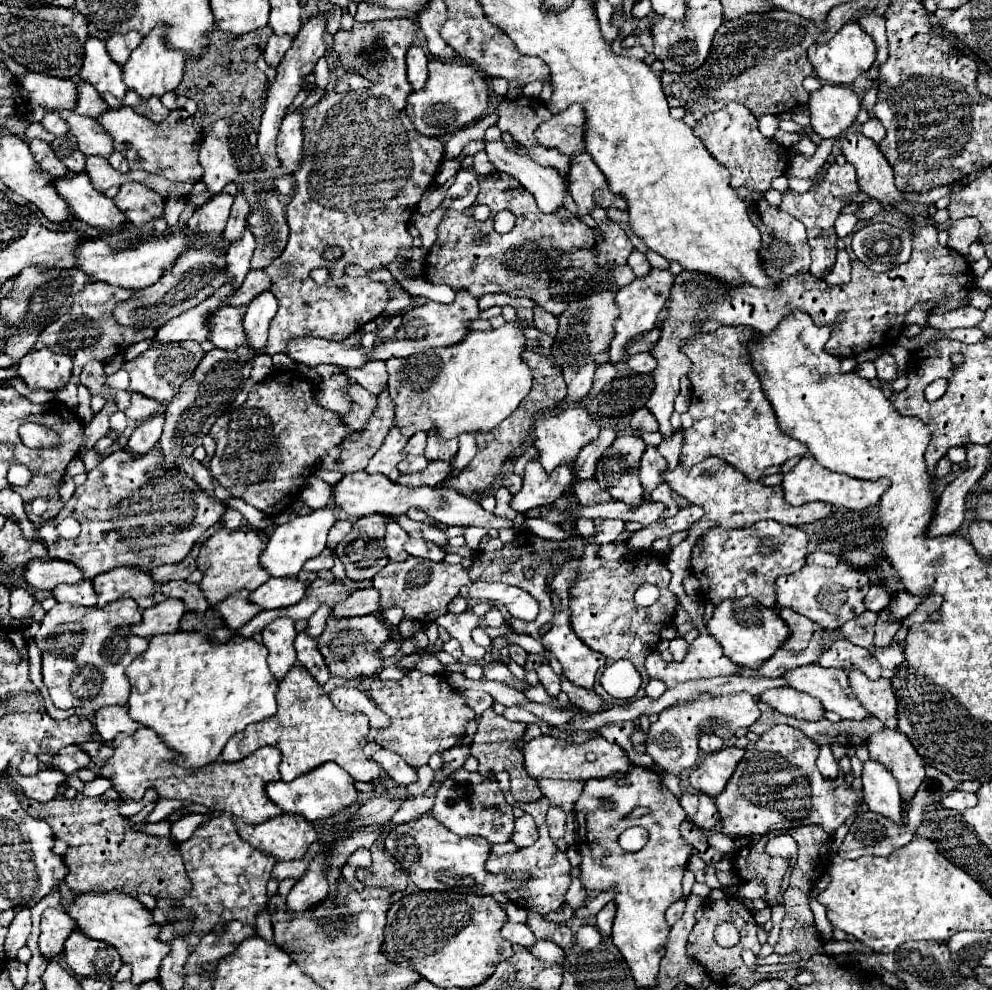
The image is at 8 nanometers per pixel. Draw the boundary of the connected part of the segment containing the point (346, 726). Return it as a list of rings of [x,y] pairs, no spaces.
[[[292,666],[288,674],[280,680],[278,684],[278,712],[262,722],[250,724],[246,730],[234,734],[228,744],[222,750],[222,760],[224,762],[234,762],[242,760],[248,754],[252,754],[256,748],[272,744],[282,752],[282,762],[280,762],[280,776],[284,782],[294,780],[296,776],[332,760],[338,766],[342,766],[354,780],[370,782],[380,776],[380,766],[374,760],[368,760],[362,752],[366,746],[366,736],[368,736],[368,718],[364,714],[350,714],[338,710],[322,686],[314,682],[310,672],[302,666]]]

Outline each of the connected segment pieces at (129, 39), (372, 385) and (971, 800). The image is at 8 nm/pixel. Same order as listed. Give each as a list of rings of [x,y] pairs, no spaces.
[[[130,30],[126,34],[110,34],[110,38],[106,40],[106,48],[108,48],[108,54],[112,56],[112,60],[116,64],[124,64],[130,56],[130,52],[142,42],[142,34],[138,34],[136,30]]]
[[[376,360],[376,362],[368,362],[364,366],[364,372],[362,370],[342,370],[348,376],[350,382],[356,382],[360,386],[364,386],[370,394],[380,394],[384,388],[386,388],[386,380],[388,380],[388,372],[386,372],[386,366],[384,362]]]
[[[954,790],[954,794],[942,798],[940,804],[942,804],[942,808],[952,808],[956,812],[964,812],[966,808],[972,808],[976,804],[976,794]]]

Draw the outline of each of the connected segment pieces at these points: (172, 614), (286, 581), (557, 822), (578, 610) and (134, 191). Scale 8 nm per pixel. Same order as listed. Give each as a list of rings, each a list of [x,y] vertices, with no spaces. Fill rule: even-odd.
[[[166,598],[164,602],[146,608],[142,616],[142,624],[134,626],[134,634],[138,636],[156,636],[156,634],[170,634],[178,632],[180,620],[186,614],[186,606],[182,600]]]
[[[270,578],[250,594],[250,600],[262,610],[282,608],[298,602],[308,590],[308,582],[298,578]]]
[[[550,806],[546,814],[546,824],[550,828],[550,838],[558,840],[564,836],[564,824],[566,824],[566,812],[562,806]]]
[[[586,544],[582,554],[582,568],[576,584],[570,588],[570,610],[572,610],[572,628],[576,636],[592,650],[606,656],[606,662],[616,662],[626,658],[642,676],[642,684],[648,682],[644,670],[644,660],[656,650],[660,642],[660,630],[670,626],[676,612],[676,596],[668,592],[668,582],[672,574],[664,562],[664,556],[654,550],[634,552],[632,558],[604,560],[598,556],[596,544]],[[642,584],[656,584],[660,588],[660,598],[648,608],[638,608],[634,604],[634,592]]]
[[[124,182],[114,198],[114,204],[134,224],[144,224],[164,212],[164,198],[138,182]]]

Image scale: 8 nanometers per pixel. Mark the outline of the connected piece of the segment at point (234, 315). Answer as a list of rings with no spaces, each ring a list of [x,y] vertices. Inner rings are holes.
[[[222,306],[210,320],[208,340],[212,340],[216,348],[224,350],[238,350],[240,346],[248,346],[243,317],[241,307]]]

